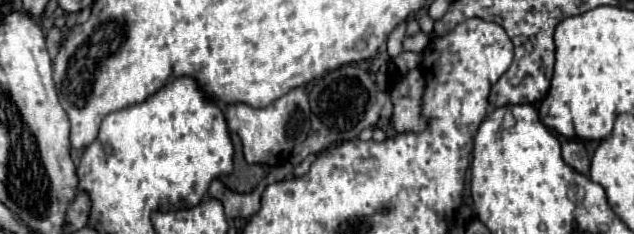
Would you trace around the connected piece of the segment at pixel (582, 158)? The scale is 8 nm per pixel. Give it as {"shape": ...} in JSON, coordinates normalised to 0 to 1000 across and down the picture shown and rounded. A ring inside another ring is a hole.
{"shape":[[[901,594],[901,603],[891,603],[885,620],[888,637],[888,679],[894,705],[901,705],[904,722],[910,722],[913,739],[929,739],[929,662],[926,662],[926,637],[916,603],[910,594]]]}

